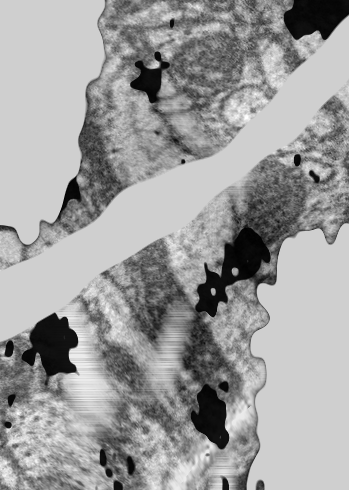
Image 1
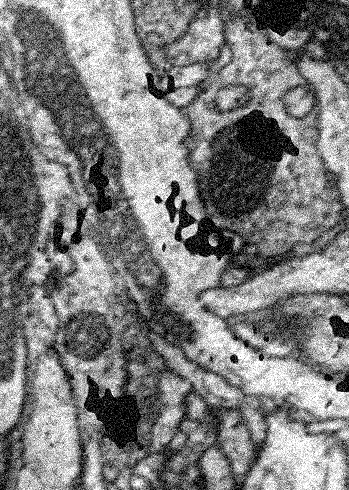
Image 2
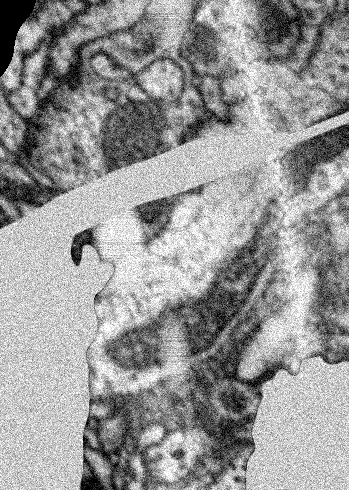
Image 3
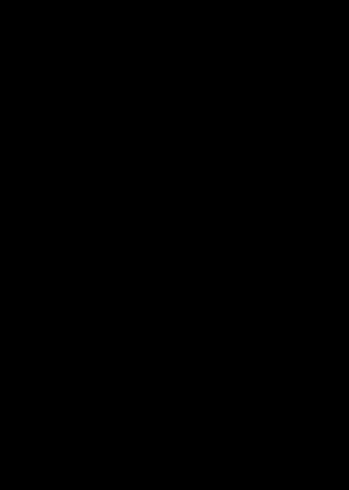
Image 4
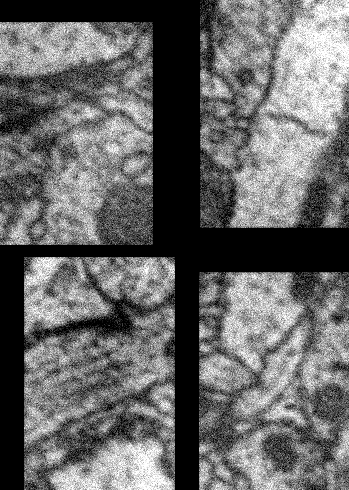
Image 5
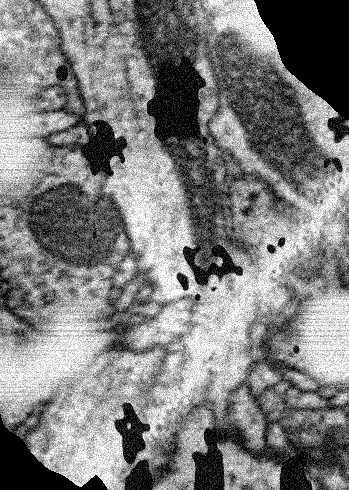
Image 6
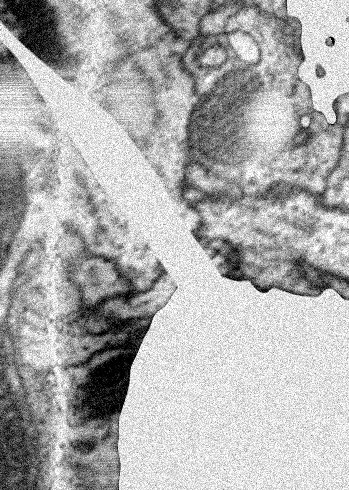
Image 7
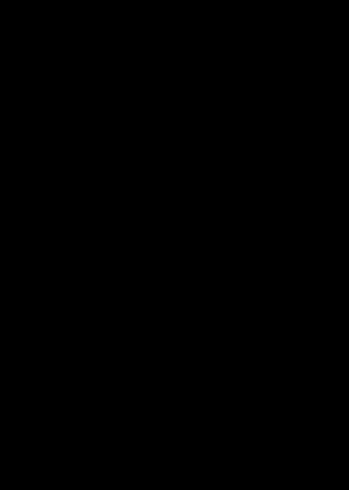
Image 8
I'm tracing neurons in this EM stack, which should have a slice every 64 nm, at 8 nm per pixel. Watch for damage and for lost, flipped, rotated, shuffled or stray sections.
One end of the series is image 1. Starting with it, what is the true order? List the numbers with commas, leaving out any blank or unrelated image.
1, 3, 2, 6, 5, 7

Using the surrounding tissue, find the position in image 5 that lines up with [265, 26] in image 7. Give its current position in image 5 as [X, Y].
[107, 138]

